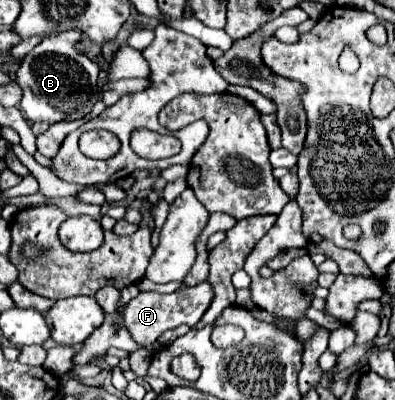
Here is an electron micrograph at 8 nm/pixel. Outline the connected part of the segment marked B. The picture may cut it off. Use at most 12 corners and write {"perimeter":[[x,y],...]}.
{"perimeter":[[81,33],[47,37],[23,57],[27,121],[81,119],[99,101],[99,67]]}

